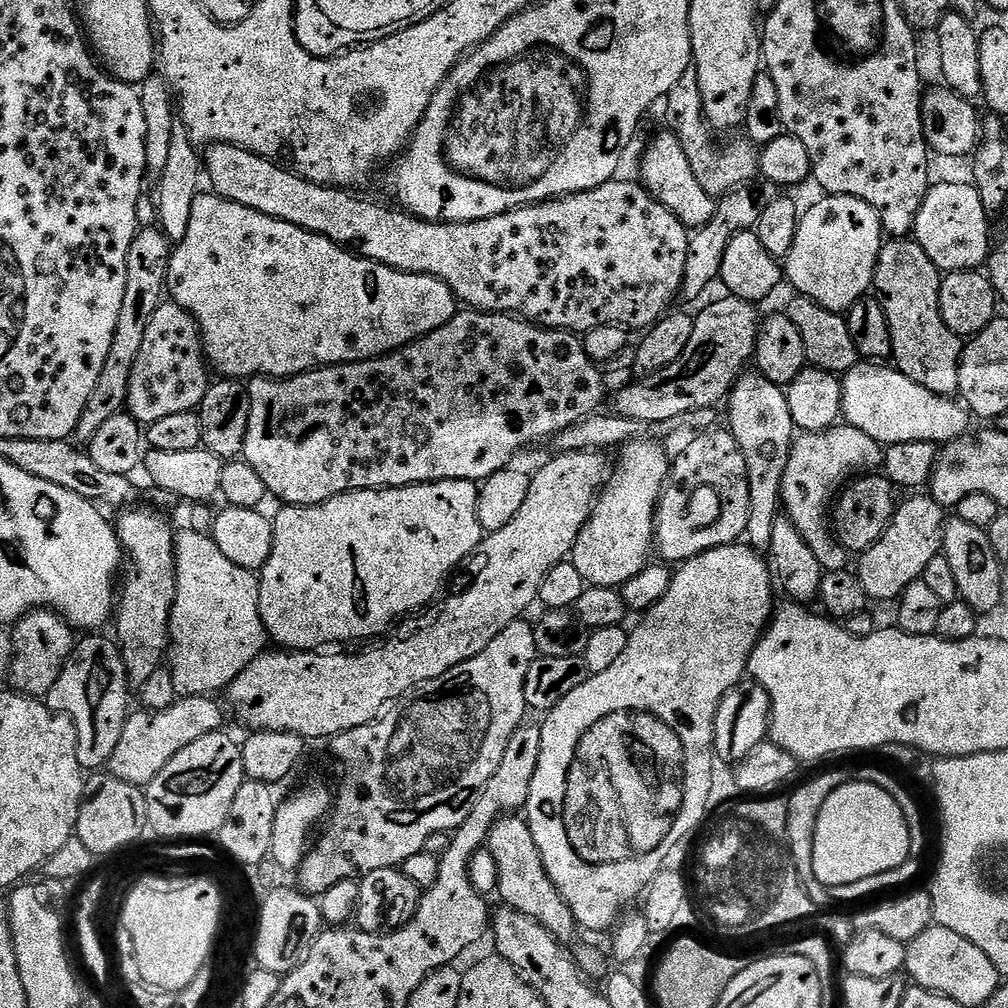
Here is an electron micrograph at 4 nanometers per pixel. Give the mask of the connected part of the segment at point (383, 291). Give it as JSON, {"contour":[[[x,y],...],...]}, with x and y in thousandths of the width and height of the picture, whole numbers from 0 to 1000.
{"contour":[[[195,192],[188,211],[188,228],[185,228],[185,236],[181,236],[172,245],[169,264],[167,265],[166,293],[170,301],[181,304],[194,317],[198,324],[198,335],[202,343],[202,351],[211,366],[218,368],[222,375],[249,375],[264,373],[272,377],[285,377],[288,373],[298,373],[301,369],[309,369],[311,365],[324,365],[326,361],[354,361],[356,357],[371,357],[375,353],[384,353],[402,345],[410,337],[418,337],[423,331],[442,323],[452,314],[454,299],[438,280],[430,274],[396,270],[382,262],[364,258],[362,254],[338,246],[327,240],[327,236],[312,232],[308,228],[300,228],[288,220],[280,220],[276,216],[268,216],[268,212],[256,212],[256,208],[248,208],[236,200],[228,200],[213,192]]]}

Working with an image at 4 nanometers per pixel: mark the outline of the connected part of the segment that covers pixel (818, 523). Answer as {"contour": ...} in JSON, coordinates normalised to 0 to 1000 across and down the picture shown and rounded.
{"contour":[[[830,423],[822,425],[820,429],[804,429],[795,432],[787,439],[780,470],[776,474],[776,504],[786,516],[786,521],[794,527],[796,534],[800,534],[800,542],[808,546],[808,554],[812,554],[817,567],[838,566],[842,563],[843,555],[841,545],[836,544],[829,535],[822,516],[822,501],[830,495],[831,489],[846,473],[850,470],[864,469],[872,465],[876,458],[875,441],[863,435],[863,431],[855,431],[855,427],[850,425]]]}

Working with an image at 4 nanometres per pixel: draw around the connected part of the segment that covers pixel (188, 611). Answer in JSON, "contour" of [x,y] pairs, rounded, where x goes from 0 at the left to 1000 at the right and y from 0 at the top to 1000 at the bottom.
{"contour":[[[189,522],[174,529],[175,533],[175,595],[171,598],[169,642],[165,662],[173,675],[176,691],[210,690],[221,688],[256,653],[264,643],[264,628],[258,608],[258,577],[255,568],[232,562],[209,531],[195,528]]]}

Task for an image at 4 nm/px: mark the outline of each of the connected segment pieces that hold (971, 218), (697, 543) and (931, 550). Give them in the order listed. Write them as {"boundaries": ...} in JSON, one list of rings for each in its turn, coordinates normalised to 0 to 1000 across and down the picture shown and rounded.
{"boundaries":[[[[926,182],[915,200],[915,208],[911,208],[907,237],[923,252],[923,260],[927,260],[934,271],[967,270],[977,265],[982,253],[980,221],[982,215],[975,207],[966,182]]],[[[698,427],[693,431],[688,432],[690,434],[684,438],[683,445],[681,445],[672,456],[670,453],[669,459],[666,461],[663,479],[659,481],[659,490],[656,492],[653,501],[653,552],[656,557],[666,558],[668,561],[674,562],[678,560],[680,556],[684,556],[689,552],[695,552],[697,548],[703,548],[704,546],[715,544],[721,540],[731,539],[731,537],[741,529],[742,511],[744,510],[744,482],[742,481],[740,454],[736,450],[732,438],[726,434],[725,428],[710,428],[711,427]]],[[[905,490],[901,497],[889,505],[883,522],[852,553],[851,570],[862,596],[892,596],[893,590],[909,575],[914,574],[921,559],[934,551],[937,542],[938,505],[921,490]]]]}

